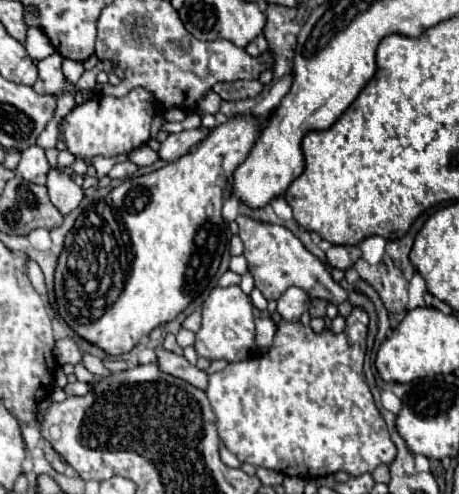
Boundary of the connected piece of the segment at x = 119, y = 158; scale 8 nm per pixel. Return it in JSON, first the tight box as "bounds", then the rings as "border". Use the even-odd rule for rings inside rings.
{"bounds":[91,154,128,176],"border":[[[120,154],[112,158],[105,156],[95,156],[95,158],[91,158],[91,164],[95,166],[95,170],[97,170],[97,174],[101,174],[101,176],[105,176],[105,174],[109,174],[109,170],[113,168],[113,164],[125,161],[127,159],[128,159],[127,154]]]}

